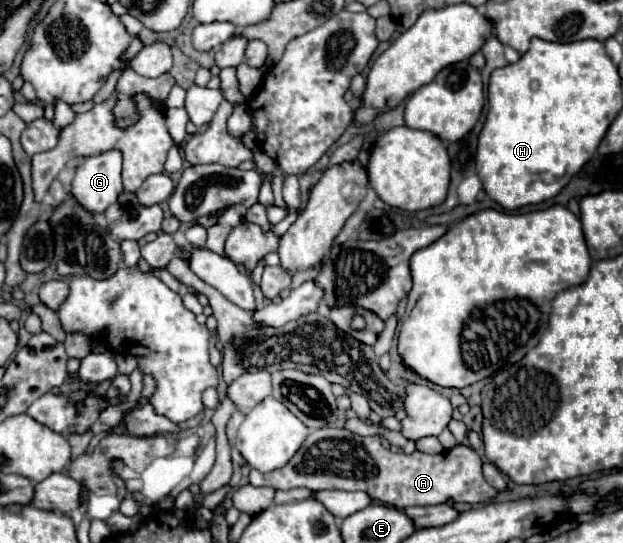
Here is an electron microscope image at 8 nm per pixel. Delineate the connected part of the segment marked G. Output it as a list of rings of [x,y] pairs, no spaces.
[[[117,150],[85,158],[71,184],[71,194],[93,214],[105,212],[121,192],[121,154]]]

